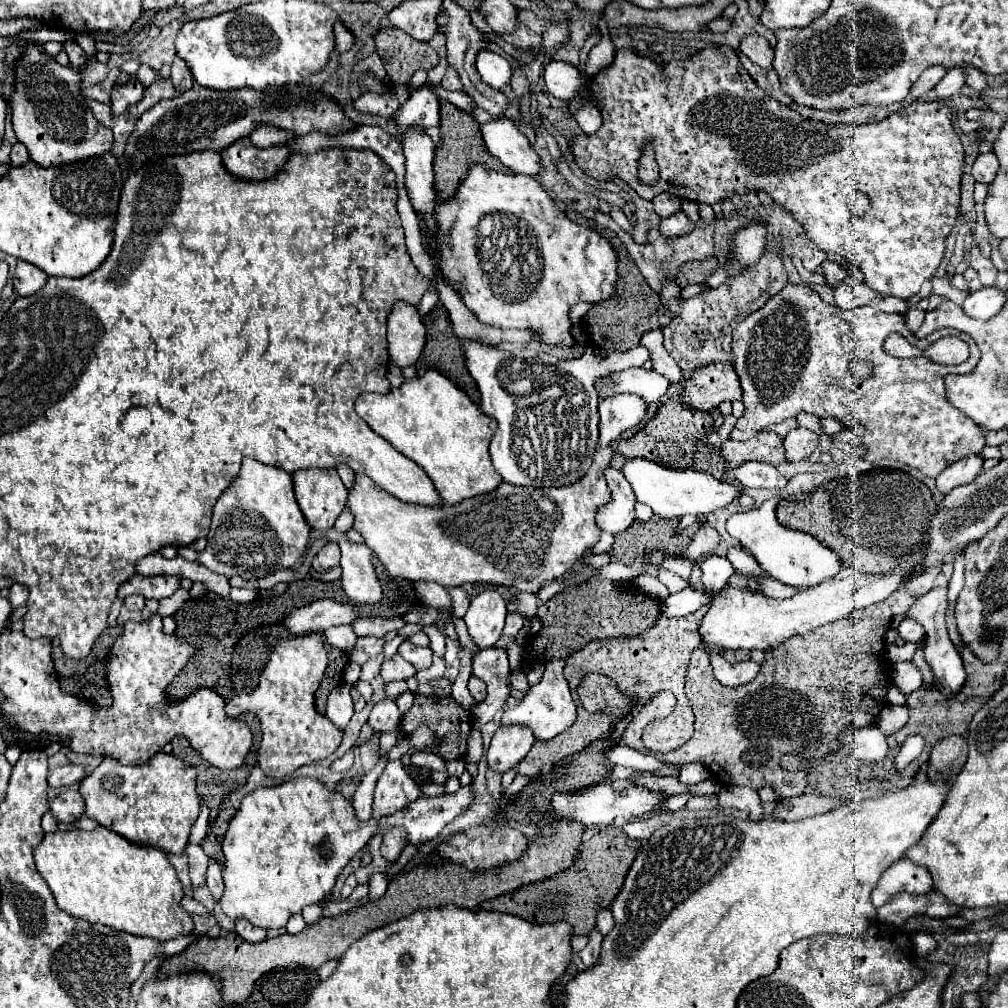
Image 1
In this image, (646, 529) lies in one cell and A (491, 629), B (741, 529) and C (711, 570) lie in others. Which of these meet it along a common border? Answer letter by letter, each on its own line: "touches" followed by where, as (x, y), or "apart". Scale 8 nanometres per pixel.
A: apart
B: apart
C: apart

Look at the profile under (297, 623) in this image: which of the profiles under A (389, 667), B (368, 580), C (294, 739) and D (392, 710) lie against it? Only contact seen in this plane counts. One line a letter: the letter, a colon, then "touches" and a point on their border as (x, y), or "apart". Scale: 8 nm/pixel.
A: apart
B: touches (353, 603)
C: touches (307, 633)
D: apart

